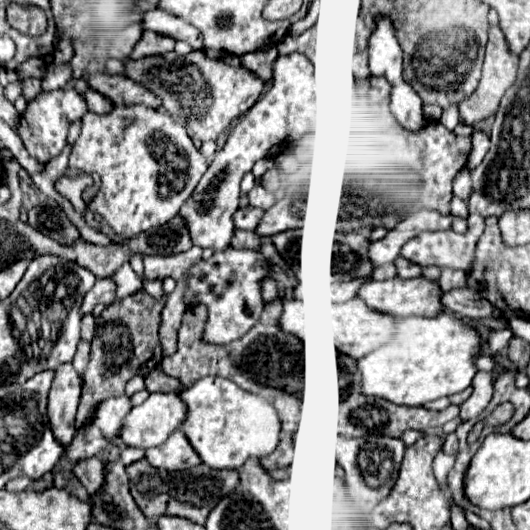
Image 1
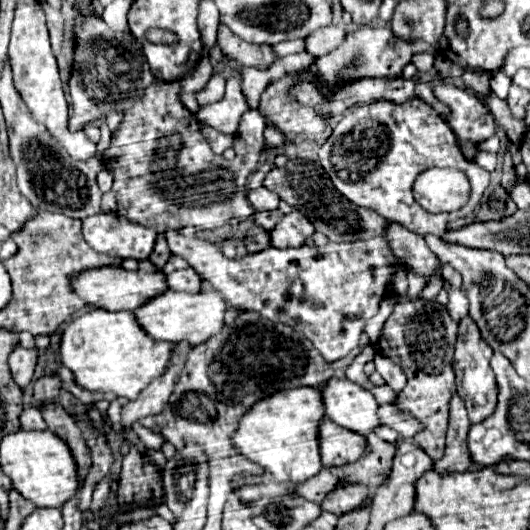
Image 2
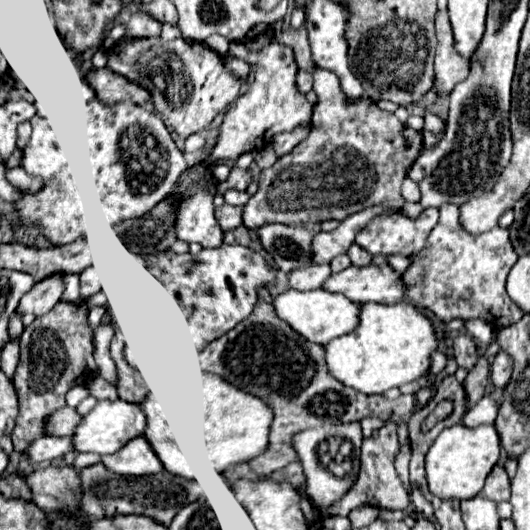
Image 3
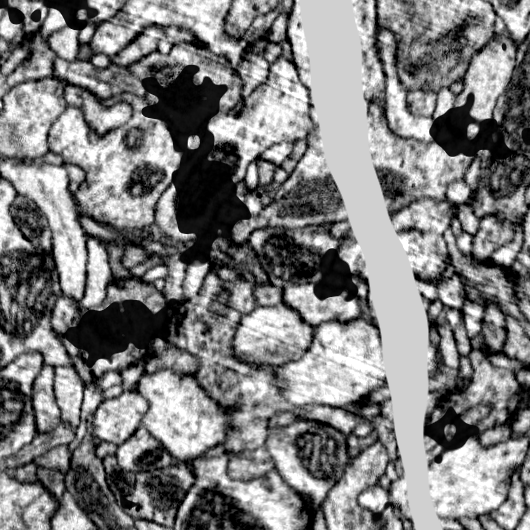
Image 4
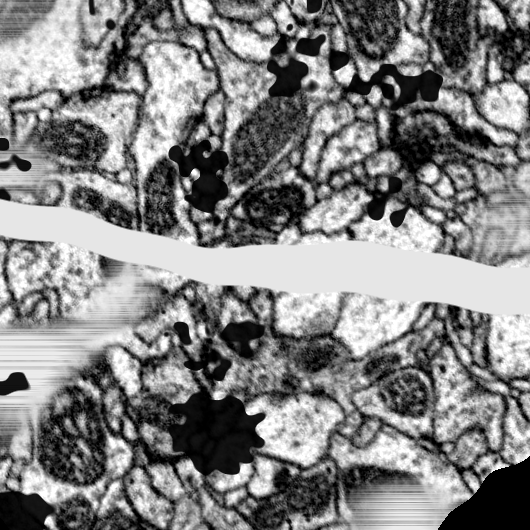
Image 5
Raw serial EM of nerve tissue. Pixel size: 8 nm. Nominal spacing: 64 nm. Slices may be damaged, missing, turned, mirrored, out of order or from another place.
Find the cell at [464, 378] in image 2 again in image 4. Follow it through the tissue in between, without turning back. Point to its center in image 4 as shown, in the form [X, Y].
[47, 413]

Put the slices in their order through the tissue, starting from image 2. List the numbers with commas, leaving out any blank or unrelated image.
2, 3, 1, 5, 4

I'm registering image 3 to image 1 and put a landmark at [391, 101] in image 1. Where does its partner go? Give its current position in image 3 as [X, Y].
[338, 94]

